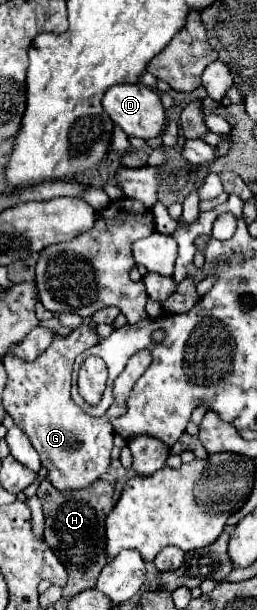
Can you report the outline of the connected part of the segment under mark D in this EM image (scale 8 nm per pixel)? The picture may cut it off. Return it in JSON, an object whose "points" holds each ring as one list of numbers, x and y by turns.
{"points":[[144,83,136,85,116,85,110,89,102,99,104,111,112,117,112,121,122,127,122,131,128,137,140,137,140,139,154,139,160,137,168,125,168,117,164,111,164,105,160,101,160,95,146,87]]}

